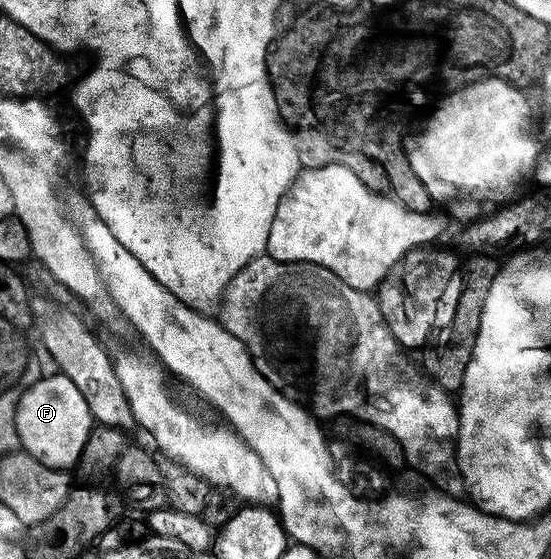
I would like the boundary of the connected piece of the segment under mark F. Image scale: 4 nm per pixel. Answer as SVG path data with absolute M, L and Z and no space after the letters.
M62 373L54 374L44 374L41 379L24 390L16 406L16 433L22 450L32 455L34 459L39 459L50 467L71 469L78 464L85 449L85 441L91 436L93 420L89 413L89 405L85 405L85 397L81 397L81 389L77 389L77 385L73 385L73 381L69 381L69 377L65 377Z

